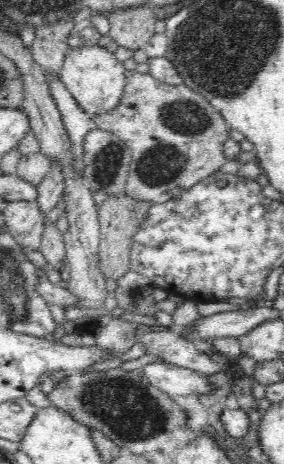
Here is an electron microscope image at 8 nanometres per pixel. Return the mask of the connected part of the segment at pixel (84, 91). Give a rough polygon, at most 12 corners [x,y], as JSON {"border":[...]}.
{"border":[[98,44],[67,53],[60,78],[94,118],[118,104],[123,63]]}

